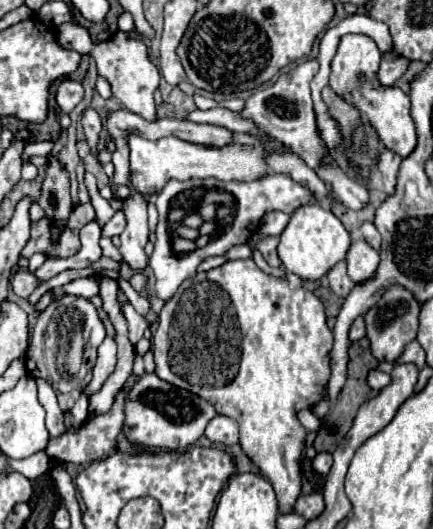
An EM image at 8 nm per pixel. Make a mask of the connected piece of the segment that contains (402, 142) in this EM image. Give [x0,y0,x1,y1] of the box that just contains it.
[330,34,416,156]

